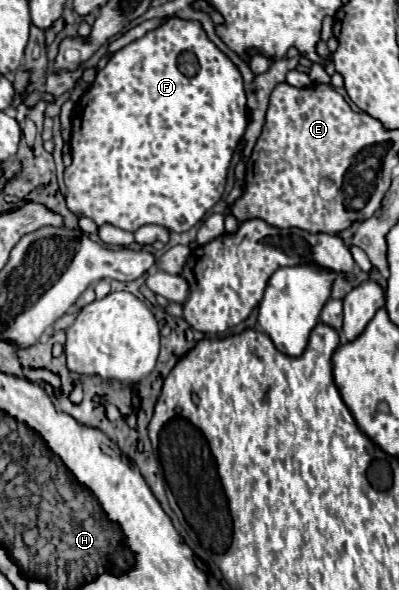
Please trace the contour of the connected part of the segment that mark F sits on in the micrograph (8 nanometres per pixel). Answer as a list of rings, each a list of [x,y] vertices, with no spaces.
[[[177,16],[165,18],[165,24],[161,24],[155,30],[149,30],[143,38],[139,38],[139,40],[131,42],[129,46],[121,48],[119,52],[115,52],[109,58],[109,62],[105,64],[105,68],[97,72],[93,86],[75,104],[73,132],[71,132],[73,164],[69,168],[65,168],[65,186],[67,186],[65,200],[67,200],[69,210],[75,212],[77,216],[79,214],[89,216],[97,226],[113,224],[113,226],[119,226],[119,228],[129,230],[129,232],[133,232],[133,230],[137,230],[139,226],[145,226],[145,224],[161,224],[161,226],[167,226],[173,232],[187,232],[191,226],[195,226],[205,216],[207,210],[211,210],[219,202],[219,198],[225,190],[225,180],[227,180],[229,164],[231,164],[231,158],[233,158],[233,146],[239,144],[239,140],[243,138],[245,128],[247,128],[245,104],[247,104],[247,96],[245,96],[241,72],[207,38],[201,24],[195,22],[195,20],[181,20]]]

